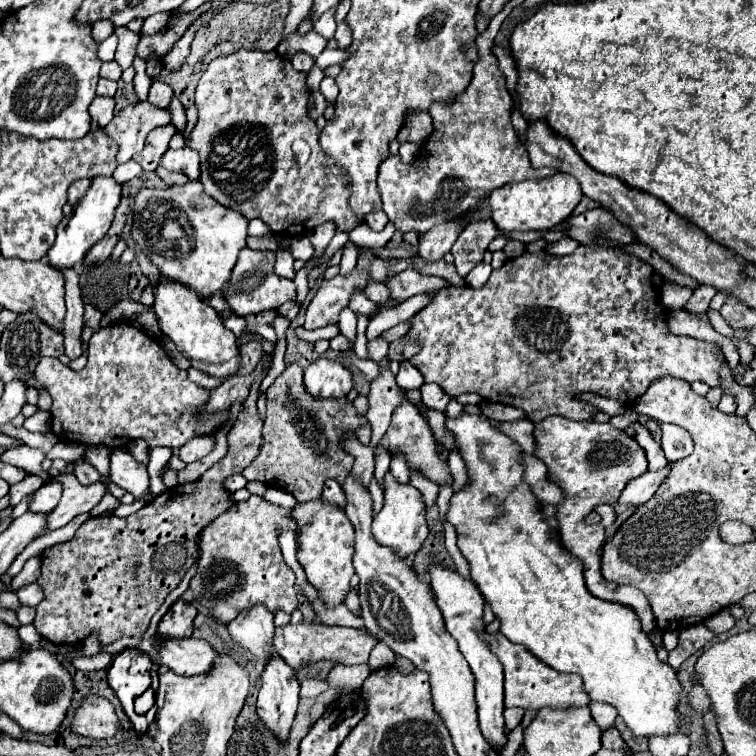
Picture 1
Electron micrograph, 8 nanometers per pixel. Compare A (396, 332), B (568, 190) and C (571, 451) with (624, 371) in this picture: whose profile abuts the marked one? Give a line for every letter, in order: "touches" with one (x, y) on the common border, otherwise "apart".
A: touches (409, 329)
B: apart
C: touches (564, 417)

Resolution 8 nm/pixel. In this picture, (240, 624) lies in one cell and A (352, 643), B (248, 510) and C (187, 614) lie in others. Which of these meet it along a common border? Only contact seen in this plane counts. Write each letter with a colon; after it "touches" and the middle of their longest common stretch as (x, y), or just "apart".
A: touches (272, 639)
B: touches (251, 606)
C: apart

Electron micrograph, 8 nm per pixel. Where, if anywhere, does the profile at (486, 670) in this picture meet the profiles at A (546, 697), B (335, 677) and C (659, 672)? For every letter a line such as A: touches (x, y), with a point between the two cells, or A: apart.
A: touches (501, 665)
B: apart
C: touches (478, 590)

